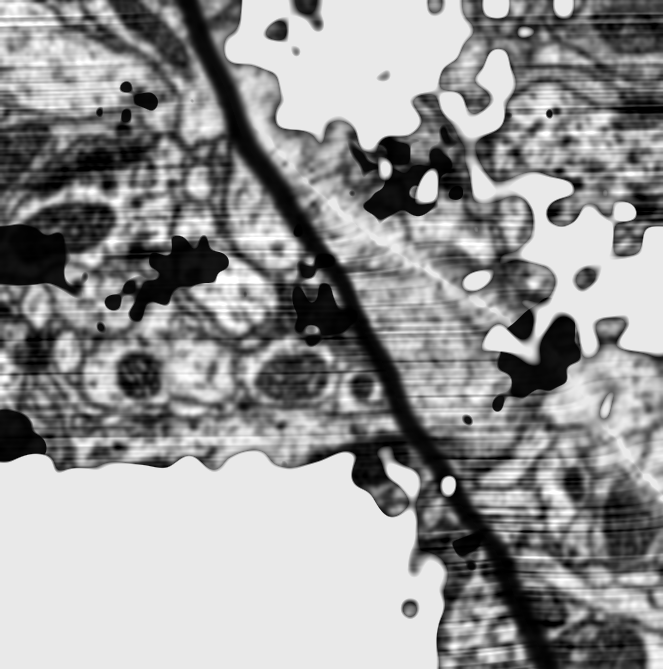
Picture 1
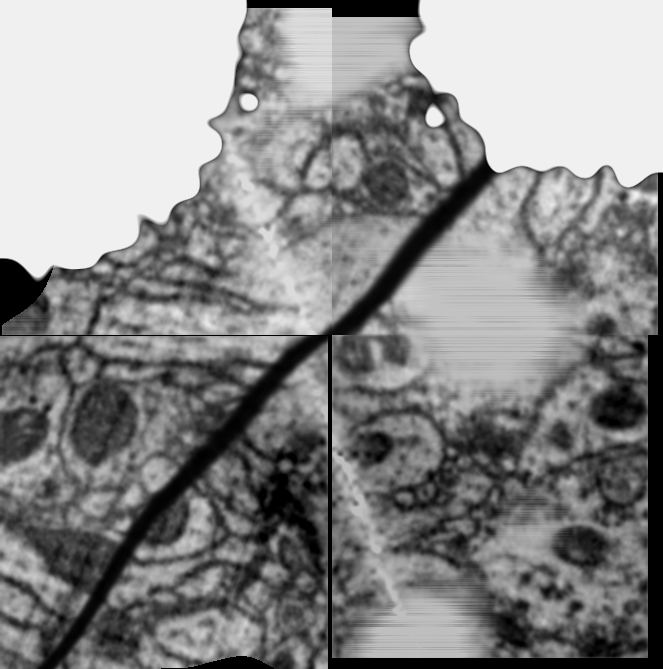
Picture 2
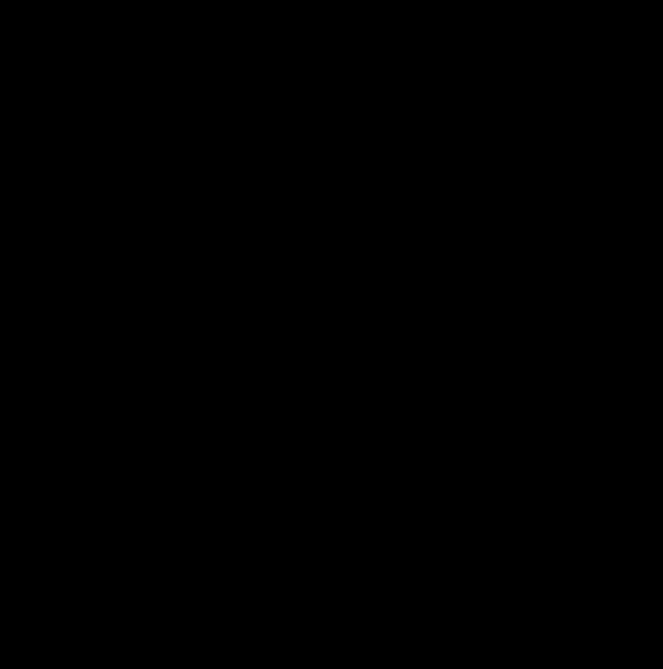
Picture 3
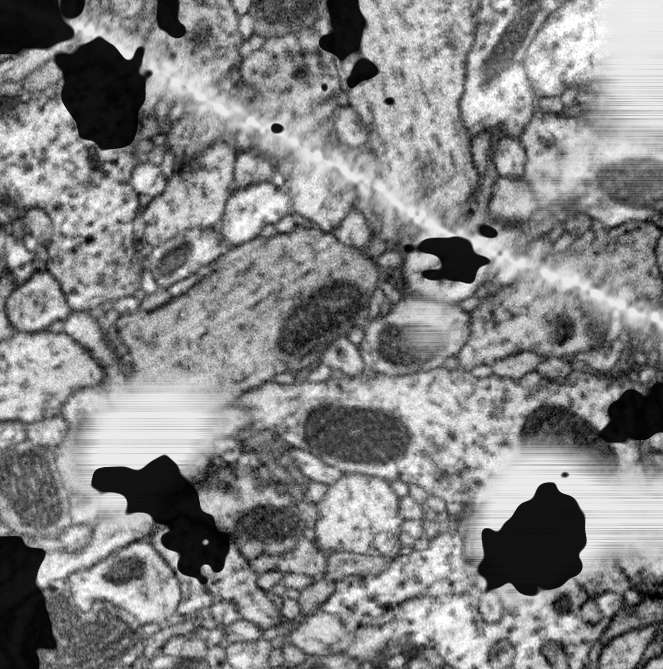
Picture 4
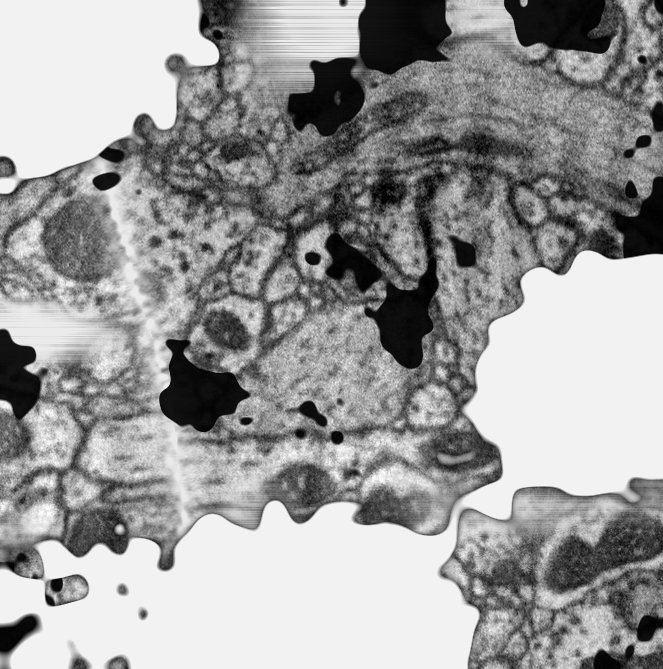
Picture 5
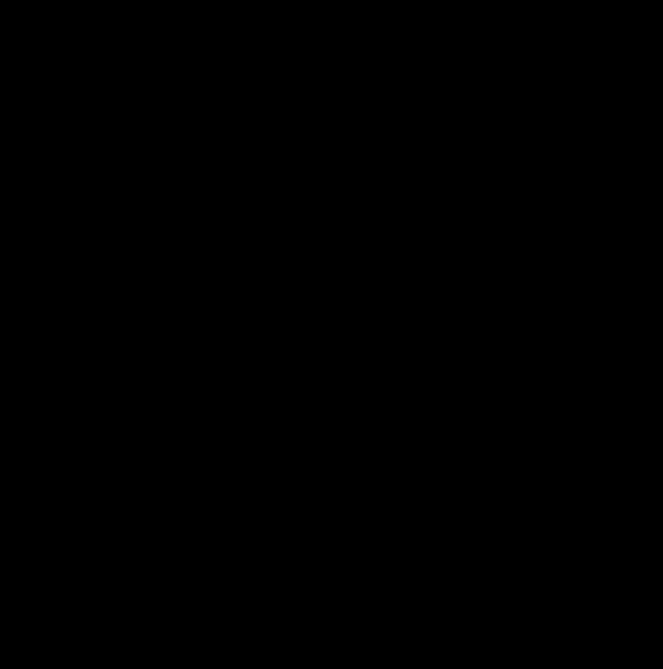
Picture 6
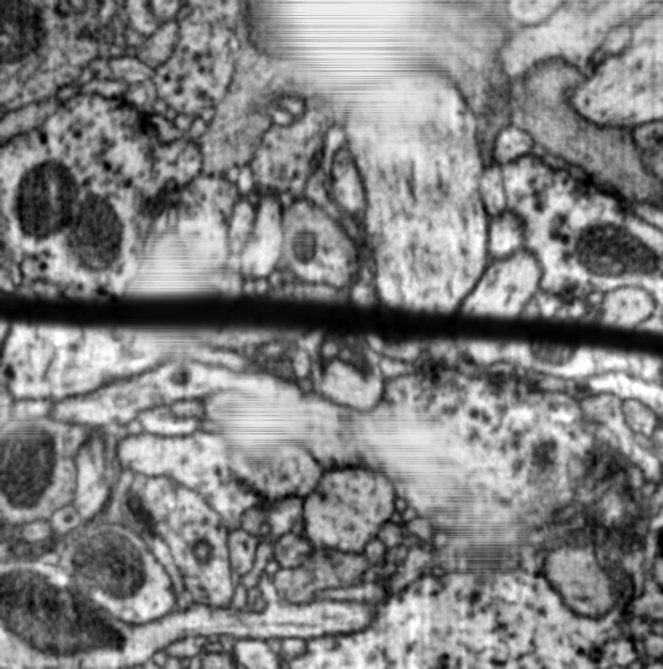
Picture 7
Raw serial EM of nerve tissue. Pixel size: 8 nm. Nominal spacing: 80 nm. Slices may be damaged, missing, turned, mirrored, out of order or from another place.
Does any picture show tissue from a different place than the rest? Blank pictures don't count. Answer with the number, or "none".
none

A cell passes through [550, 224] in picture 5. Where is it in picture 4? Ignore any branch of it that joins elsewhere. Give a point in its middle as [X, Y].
[512, 200]

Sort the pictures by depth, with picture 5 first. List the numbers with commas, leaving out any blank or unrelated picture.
5, 2, 7, 1, 4

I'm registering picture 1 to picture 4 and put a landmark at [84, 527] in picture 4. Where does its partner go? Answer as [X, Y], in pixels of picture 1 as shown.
[581, 564]

